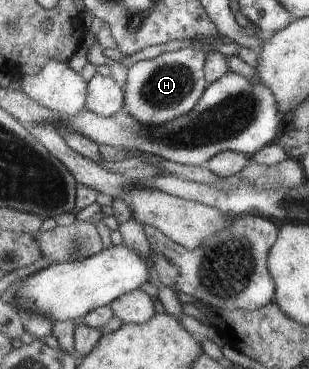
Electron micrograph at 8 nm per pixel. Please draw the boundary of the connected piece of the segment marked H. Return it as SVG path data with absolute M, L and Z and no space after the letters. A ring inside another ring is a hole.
M205 45L199 49L188 47L135 63L128 70L125 84L127 102L122 112L131 114L139 122L155 126L191 112L210 86L204 70L210 49Z

